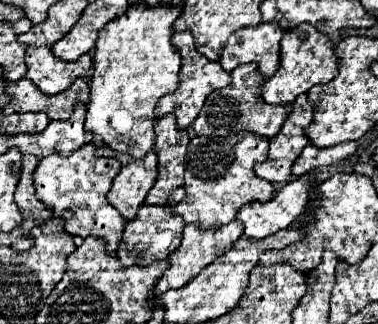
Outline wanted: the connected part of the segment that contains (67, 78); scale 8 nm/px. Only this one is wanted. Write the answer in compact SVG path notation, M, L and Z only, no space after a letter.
M29 46L25 64L29 68L25 78L29 78L43 94L59 94L67 90L77 76L87 74L91 56L83 56L83 60L77 62L65 62L57 58L47 46Z

